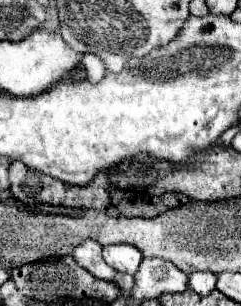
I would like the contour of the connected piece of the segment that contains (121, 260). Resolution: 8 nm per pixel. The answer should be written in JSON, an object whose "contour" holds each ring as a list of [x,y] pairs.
{"contour":[[[112,244],[104,248],[104,260],[118,272],[136,274],[142,262],[142,254],[130,244]]]}

